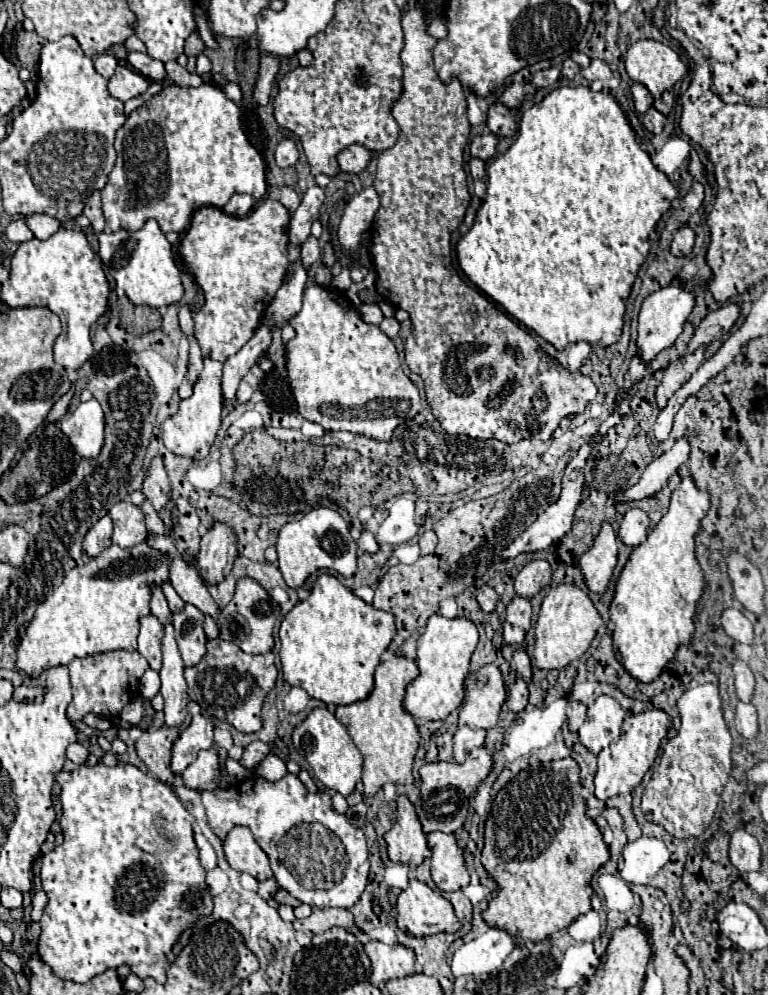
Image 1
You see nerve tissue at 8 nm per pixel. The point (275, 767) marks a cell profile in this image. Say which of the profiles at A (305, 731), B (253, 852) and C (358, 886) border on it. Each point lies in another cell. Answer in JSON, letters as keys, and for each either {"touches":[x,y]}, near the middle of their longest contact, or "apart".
{"A":"apart","B":"apart","C":{"touches":[273,781]}}

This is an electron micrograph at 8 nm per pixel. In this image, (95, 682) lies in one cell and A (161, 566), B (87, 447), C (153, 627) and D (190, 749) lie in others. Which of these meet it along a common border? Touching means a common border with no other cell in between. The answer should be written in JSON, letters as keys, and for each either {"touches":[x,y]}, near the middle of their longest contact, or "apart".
{"A":{"touches":[101,653]},"B":"apart","C":{"touches":[144,657]},"D":"apart"}

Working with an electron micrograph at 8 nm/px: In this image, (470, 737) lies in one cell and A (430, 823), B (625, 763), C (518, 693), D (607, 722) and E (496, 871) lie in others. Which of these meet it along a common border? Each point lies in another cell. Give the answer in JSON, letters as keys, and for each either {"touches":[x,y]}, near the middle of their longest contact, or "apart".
{"A":{"touches":[468,754]},"B":"apart","C":"apart","D":"apart","E":"apart"}

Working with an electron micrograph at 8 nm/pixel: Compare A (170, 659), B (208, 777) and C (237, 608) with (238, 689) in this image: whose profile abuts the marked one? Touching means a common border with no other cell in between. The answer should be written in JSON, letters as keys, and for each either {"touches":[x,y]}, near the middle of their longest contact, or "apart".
{"A":{"touches":[185,679]},"B":"apart","C":{"touches":[239,647]}}

